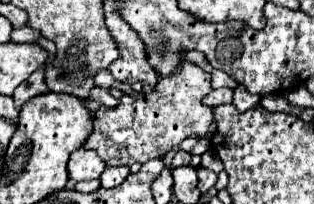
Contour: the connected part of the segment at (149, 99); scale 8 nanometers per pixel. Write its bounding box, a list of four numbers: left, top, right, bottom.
[85,62,213,166]

